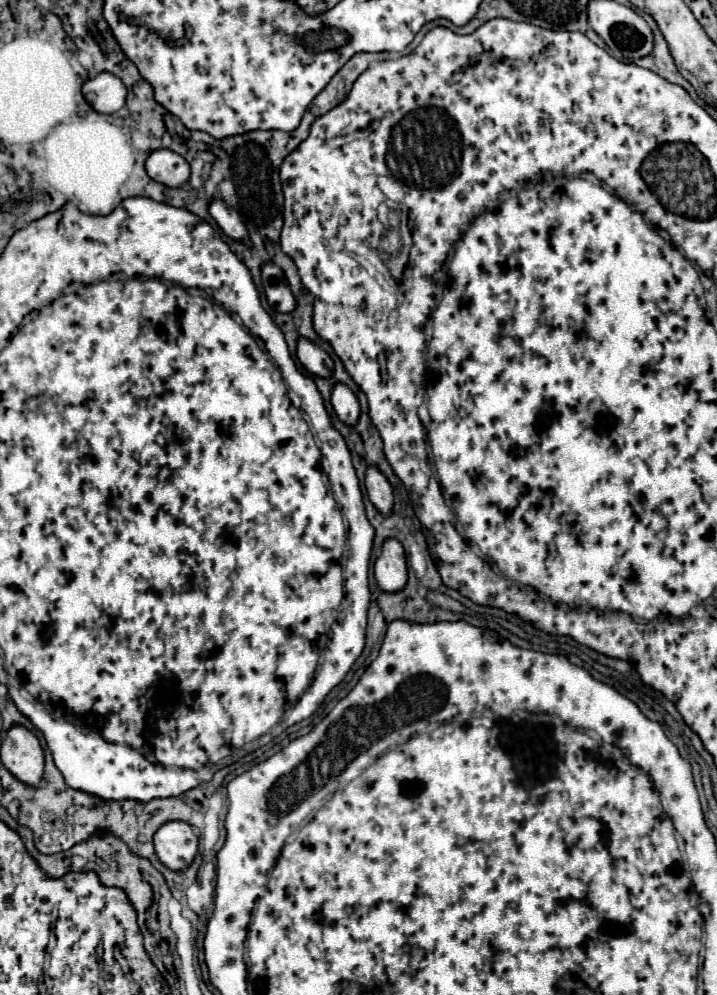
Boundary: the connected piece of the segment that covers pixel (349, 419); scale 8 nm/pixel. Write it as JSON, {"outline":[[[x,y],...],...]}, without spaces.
{"outline":[[[335,382],[333,390],[331,390],[331,404],[337,412],[337,416],[345,422],[345,424],[355,424],[359,418],[359,402],[355,398],[355,394],[349,390],[349,386]]]}

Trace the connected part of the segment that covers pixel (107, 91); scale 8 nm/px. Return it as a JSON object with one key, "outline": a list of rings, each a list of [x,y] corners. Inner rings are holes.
{"outline":[[[99,72],[85,80],[83,96],[97,112],[115,114],[125,106],[127,90],[115,74]]]}

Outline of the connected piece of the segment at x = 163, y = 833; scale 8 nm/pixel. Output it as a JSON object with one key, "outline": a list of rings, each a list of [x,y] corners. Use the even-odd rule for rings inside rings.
{"outline":[[[165,822],[155,832],[155,852],[171,870],[185,870],[197,854],[197,834],[187,822]]]}

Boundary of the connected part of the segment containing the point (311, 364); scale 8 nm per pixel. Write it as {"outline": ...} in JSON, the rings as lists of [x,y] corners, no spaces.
{"outline":[[[299,336],[299,340],[297,340],[297,358],[311,374],[331,378],[331,374],[333,374],[331,356],[305,336]]]}

